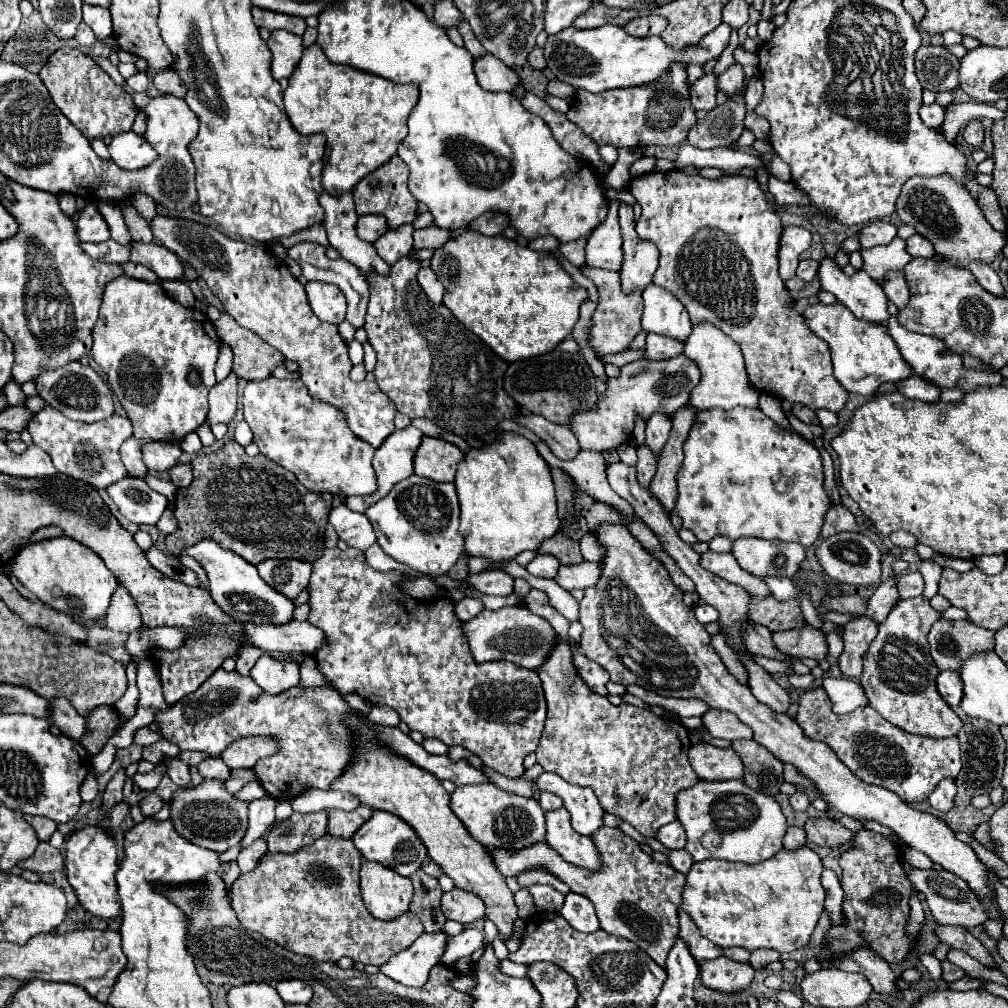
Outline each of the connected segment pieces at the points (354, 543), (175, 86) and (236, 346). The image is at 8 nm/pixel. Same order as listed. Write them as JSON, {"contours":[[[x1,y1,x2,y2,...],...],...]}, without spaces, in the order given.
{"contours":[[[337,504,335,508,331,508,329,524,335,528,339,540,343,540,351,548,365,552,377,540,369,518,361,512,349,510,345,504]],[[161,70,155,74,153,78,153,84,155,88,161,92,161,94,173,94,173,96,179,96,179,98,185,98,185,86,183,82,179,80,177,72,175,70]],[[221,314,213,324,219,338,233,348,233,362,265,362,265,376,269,376,277,364,285,362,273,346,259,340,251,330,241,328,229,314]]]}

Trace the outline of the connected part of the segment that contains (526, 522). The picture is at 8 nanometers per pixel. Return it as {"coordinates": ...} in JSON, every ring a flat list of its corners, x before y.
{"coordinates":[[515,432,501,434,499,440,489,446,471,448,465,454,463,462,459,464,455,486,457,486,457,496,461,504,459,534,465,538,467,556,481,556,489,560,511,560,519,552,537,550,543,540,551,538,559,530,561,520,557,516,555,486,553,486,547,462,539,456,533,442,529,442,527,438]]}

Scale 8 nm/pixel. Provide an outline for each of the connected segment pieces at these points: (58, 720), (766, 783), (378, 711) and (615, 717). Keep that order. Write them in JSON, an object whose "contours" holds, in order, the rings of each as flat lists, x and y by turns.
{"contours":[[[53,698,51,700,51,722,55,722,61,732,73,740,81,740,89,728,87,728,87,718,83,718,65,698]],[[733,740,731,748,745,764,743,782,763,794,775,796,783,780,783,764,755,740]],[[375,704,371,706,367,718,375,724,381,724,381,726,397,726,401,722,399,714,391,708,391,706,385,706,385,704]],[[563,636,561,644,553,648,549,660,545,660,537,674,543,682,547,700,545,730,535,752,543,770,555,772,571,784,591,786,605,812,623,818,645,836,655,836,659,826,677,820,675,792,689,788,699,780,687,762,687,750,691,748,687,728,677,720,655,716,653,712,641,710,633,704,613,706,605,696,597,696,591,688,587,688,581,676,577,676,571,644]]]}

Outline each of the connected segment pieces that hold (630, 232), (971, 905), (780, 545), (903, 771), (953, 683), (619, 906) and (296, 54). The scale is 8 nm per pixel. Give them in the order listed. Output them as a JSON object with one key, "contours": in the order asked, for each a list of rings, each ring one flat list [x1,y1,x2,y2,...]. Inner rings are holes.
{"contours":[[[621,204,618,210,619,222,621,222,621,234,623,234,623,266,621,266,621,288,625,294,629,292,643,292,645,286,651,284,653,272,657,270,657,246,649,244,647,240,641,240,635,232,635,222,633,222,632,206]],[[905,858,901,860,901,866,903,866,907,878,911,880,911,884,913,884,921,894,925,894,927,904,929,904,929,908,931,908,931,914,933,914,933,918,935,918,939,924,957,924,957,926,967,928,967,926,979,926,979,924,983,924,985,920,989,920,989,916,987,916,985,908,981,906,981,902,977,900,977,896,971,892,971,888,967,886,967,882,961,880,959,876,955,876,955,874,943,870,943,868,941,868,941,870,935,870,935,868,927,868,927,870,915,868,915,866,911,866]],[[741,536,733,544,733,556,739,566,755,576,787,576,791,578,805,558,805,548,793,542,761,540]],[[825,688,807,690,799,698,799,710,795,722,803,728,805,736,829,744,833,752,837,752,839,760,863,782,871,782,875,786,883,786,901,800,909,804,917,804,925,800,933,788,943,778,957,778,961,770,959,742,957,736,951,738,923,738,917,734,901,732,897,726,889,724,877,710,871,706,859,706,849,714,835,714,831,710,831,700]],[[939,672,937,676,937,690,939,694,945,698,945,702,951,706,951,708,957,708,961,704,961,698,963,698,963,680,961,680,961,674,959,672]],[[603,826,597,834,593,834,593,842,599,848,603,866,597,872,589,872,585,868,577,868,565,862,553,848,545,842,533,844,523,850,491,850,493,860,499,872,507,876,517,876,523,870,543,866,545,870,559,876,571,892,587,896,595,904,595,912,599,924,605,932,615,934,619,938,635,942,643,948,661,968,665,968,667,954,675,944,679,932,679,918,677,908,681,906,681,892,685,888,685,876,667,864,655,862,649,854,645,854,639,844,623,834,619,828]],[[277,30,271,32,267,46,273,54,271,60,271,74,275,80,281,78,289,78,293,68,297,66,297,62,303,56,303,44,301,44,301,36,285,32,285,30]]]}

